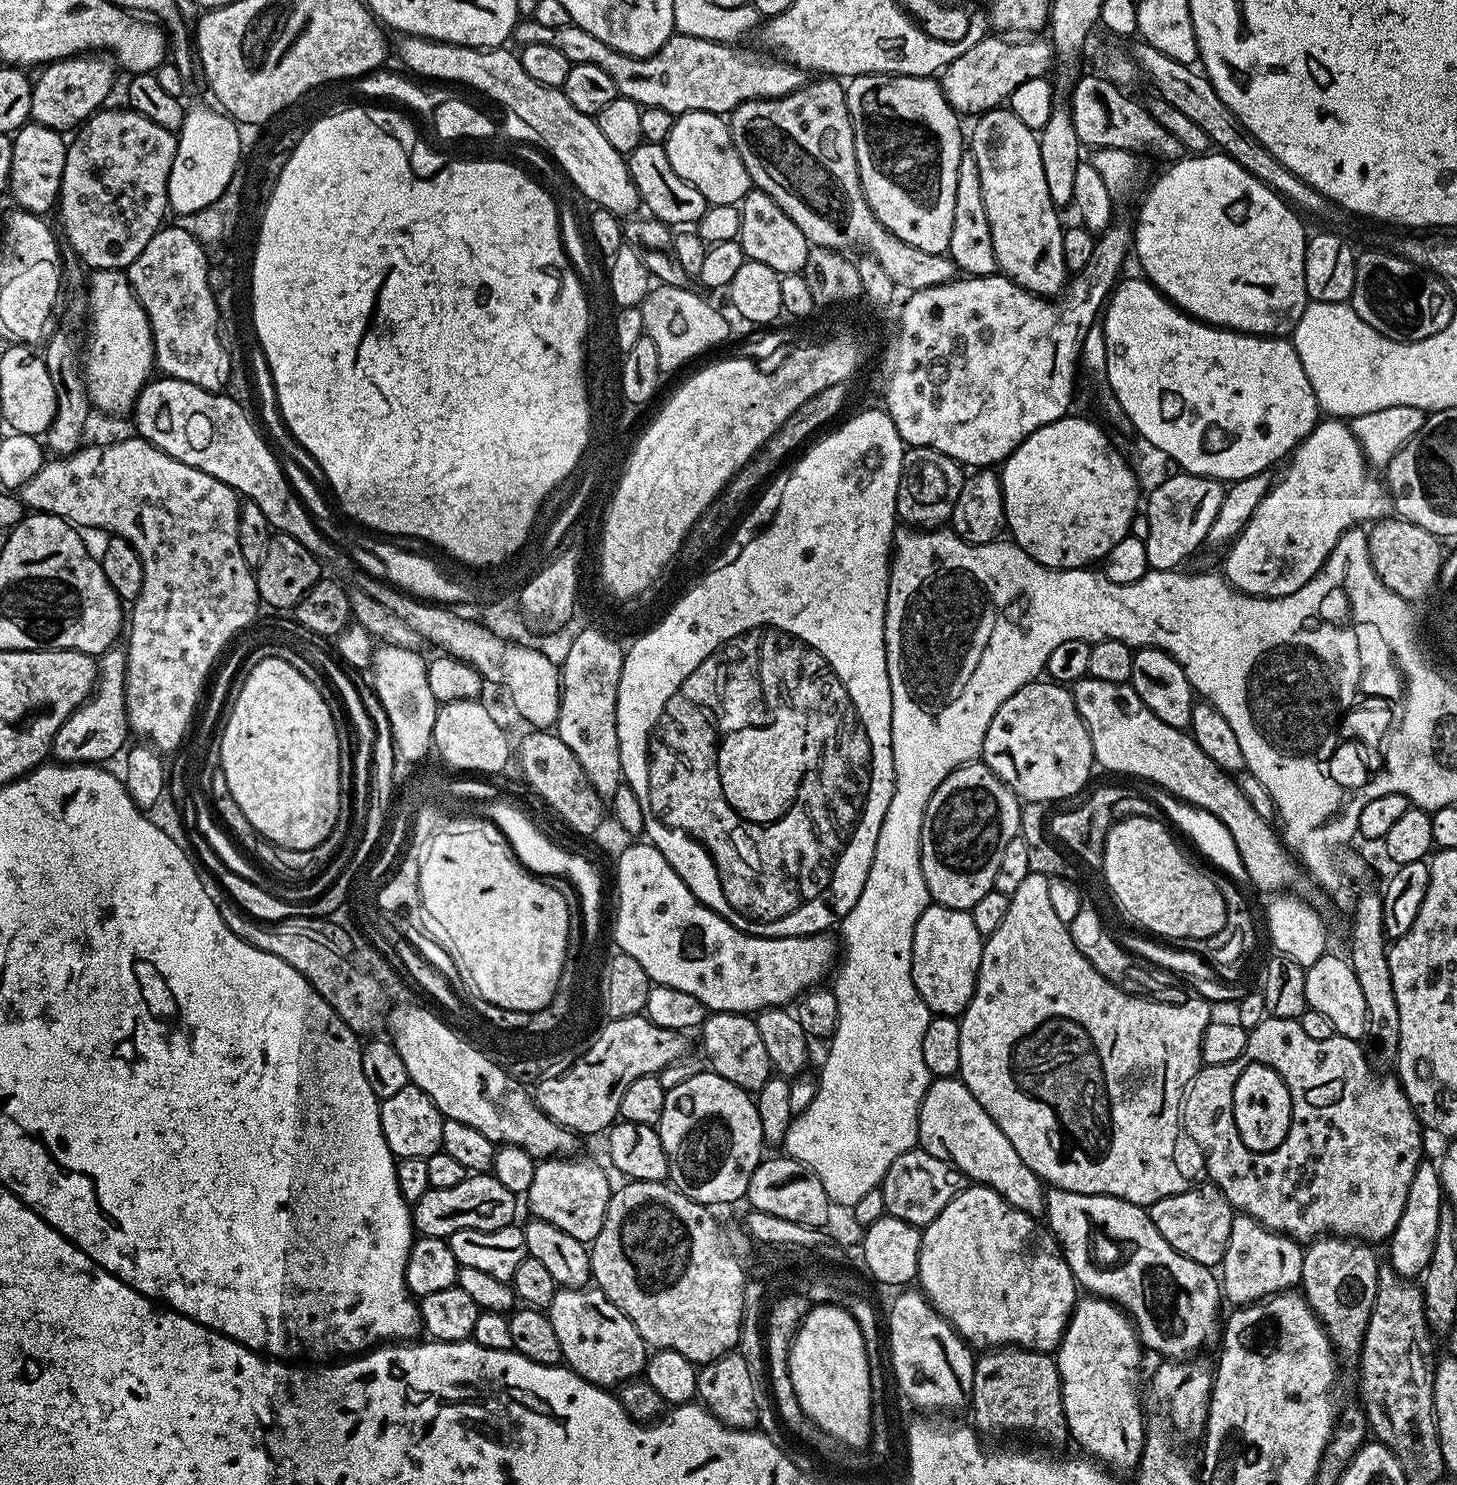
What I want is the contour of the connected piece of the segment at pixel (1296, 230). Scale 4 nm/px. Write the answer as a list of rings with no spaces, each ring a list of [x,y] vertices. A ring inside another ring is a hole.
[[[1215,154],[1216,156],[1191,156],[1169,163],[1168,168],[1148,188],[1144,201],[1140,204],[1140,213],[1134,216],[1134,260],[1140,263],[1143,279],[1149,280],[1161,294],[1172,304],[1176,304],[1187,316],[1200,320],[1203,324],[1212,324],[1216,328],[1233,328],[1235,332],[1249,332],[1251,336],[1287,337],[1296,328],[1298,318],[1310,303],[1306,290],[1306,246],[1309,233],[1304,232],[1304,224],[1300,221],[1301,213],[1297,211],[1284,197],[1279,196],[1270,186],[1266,186],[1254,174],[1250,174],[1238,162],[1229,156]]]

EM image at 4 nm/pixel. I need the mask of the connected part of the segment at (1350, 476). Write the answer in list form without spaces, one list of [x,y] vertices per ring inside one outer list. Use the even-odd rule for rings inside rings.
[[[1324,418],[1319,421],[1318,428],[1321,433],[1332,433],[1322,437],[1320,444],[1305,443],[1302,450],[1297,451],[1287,461],[1289,464],[1284,477],[1269,487],[1258,510],[1254,510],[1240,535],[1231,541],[1227,549],[1228,557],[1224,560],[1222,572],[1237,592],[1245,592],[1248,596],[1267,597],[1294,594],[1294,590],[1302,590],[1302,586],[1306,586],[1310,578],[1319,574],[1338,538],[1347,528],[1364,526],[1393,515],[1394,505],[1387,487],[1382,483],[1381,477],[1379,480],[1378,477],[1372,476],[1373,469],[1365,459],[1354,434],[1345,430],[1345,421],[1340,418]]]

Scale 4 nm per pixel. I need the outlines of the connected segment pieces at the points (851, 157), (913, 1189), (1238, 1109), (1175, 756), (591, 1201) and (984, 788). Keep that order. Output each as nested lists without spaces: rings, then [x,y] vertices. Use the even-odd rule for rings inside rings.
[[[836,78],[813,80],[816,80],[813,84],[812,81],[805,83],[803,88],[782,98],[742,102],[727,117],[734,146],[753,185],[759,191],[770,194],[770,198],[774,198],[774,202],[778,202],[778,206],[786,210],[787,216],[798,225],[798,230],[806,234],[809,245],[828,247],[845,254],[851,253],[851,248],[861,248],[861,253],[873,256],[880,263],[882,270],[886,270],[887,276],[896,283],[897,289],[908,288],[909,293],[914,293],[953,279],[958,269],[947,255],[926,254],[926,250],[918,250],[918,246],[902,242],[902,238],[890,234],[890,230],[886,230],[882,222],[878,222],[874,210],[870,210],[870,202],[866,202],[858,174],[854,126],[850,122],[850,110],[846,106],[845,85]]]
[[[917,1146],[910,1149],[902,1158],[897,1158],[894,1166],[886,1170],[882,1189],[885,1198],[884,1211],[894,1218],[902,1218],[902,1222],[910,1222],[923,1226],[934,1222],[942,1210],[951,1202],[958,1191],[957,1173],[947,1160],[934,1158],[934,1154]]]
[[[1249,1061],[1237,1073],[1234,1086],[1235,1128],[1242,1144],[1255,1153],[1268,1153],[1282,1144],[1289,1132],[1292,1121],[1293,1103],[1290,1102],[1289,1088],[1281,1076],[1262,1063]]]
[[[1087,675],[1071,685],[1070,691],[1074,706],[1090,734],[1092,759],[1099,767],[1101,764],[1108,772],[1149,780],[1156,784],[1152,786],[1169,792],[1185,804],[1214,814],[1214,818],[1230,830],[1230,838],[1234,838],[1234,846],[1238,846],[1242,866],[1251,883],[1256,883],[1267,894],[1291,889],[1288,887],[1296,880],[1298,864],[1285,848],[1277,829],[1275,832],[1273,825],[1250,806],[1250,798],[1246,798],[1239,783],[1202,754],[1198,742],[1194,742],[1187,731],[1180,731],[1156,717],[1131,683],[1102,682]]]
[[[544,1158],[534,1170],[534,1182],[530,1182],[526,1193],[528,1208],[537,1220],[545,1220],[558,1230],[566,1230],[570,1238],[590,1242],[602,1230],[608,1203],[614,1184],[608,1181],[604,1168],[592,1160],[577,1158]]]
[[[983,762],[964,764],[956,768],[934,790],[934,798],[924,811],[922,818],[922,842],[920,861],[922,878],[926,878],[926,890],[935,903],[954,912],[967,912],[982,897],[994,889],[994,874],[998,874],[998,862],[1010,838],[1021,835],[1020,812],[1022,801],[1013,794]]]

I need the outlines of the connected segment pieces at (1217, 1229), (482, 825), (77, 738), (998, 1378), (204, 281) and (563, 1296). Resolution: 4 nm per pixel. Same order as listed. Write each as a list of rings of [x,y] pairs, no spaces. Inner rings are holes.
[[[1211,1182],[1203,1183],[1197,1188],[1196,1185],[1189,1186],[1182,1194],[1174,1194],[1170,1198],[1154,1202],[1148,1208],[1148,1213],[1154,1226],[1158,1226],[1158,1234],[1162,1234],[1162,1238],[1166,1238],[1166,1242],[1170,1242],[1170,1246],[1174,1246],[1178,1254],[1215,1269],[1224,1263],[1234,1210],[1230,1202],[1226,1202],[1222,1190],[1218,1190]]]
[[[471,818],[472,820],[452,820],[441,823],[434,832],[427,845],[423,847],[421,865],[418,871],[418,894],[421,895],[421,910],[424,912],[424,925],[430,934],[446,950],[450,950],[450,958],[454,958],[454,966],[458,966],[458,974],[462,974],[465,985],[477,996],[486,998],[494,1006],[503,1008],[505,1012],[518,1010],[519,1012],[534,1013],[542,1010],[555,996],[559,975],[562,974],[563,960],[567,954],[568,908],[562,893],[554,890],[541,878],[520,865],[512,847],[506,838],[492,825],[491,820]]]
[[[120,646],[109,648],[99,657],[98,679],[92,695],[62,722],[58,734],[54,734],[52,739],[51,755],[59,763],[103,765],[108,762],[104,760],[111,756],[121,755],[122,749],[129,743],[128,736],[130,737],[124,697],[127,661],[125,649]]]
[[[1005,1346],[977,1355],[970,1397],[971,1408],[971,1423],[980,1434],[989,1432],[992,1436],[1004,1436],[1007,1432],[1025,1432],[1026,1435],[1037,1436],[1038,1439],[1045,1440],[1048,1444],[1060,1444],[1063,1440],[1069,1439],[1066,1414],[1062,1410],[1062,1386],[1056,1358],[1055,1355],[1047,1352]]]
[[[161,227],[146,242],[146,250],[134,258],[126,275],[152,327],[155,367],[163,375],[218,392],[227,389],[234,369],[223,345],[220,314],[208,285],[209,253],[187,227],[168,227]]]
[[[561,1287],[554,1294],[554,1302],[546,1310],[546,1315],[558,1338],[563,1363],[586,1378],[586,1382],[616,1390],[621,1384],[637,1379],[647,1369],[650,1349],[642,1334],[638,1334],[638,1326],[634,1326],[634,1322],[630,1322],[630,1318],[626,1318],[626,1314],[618,1310],[600,1288]]]

